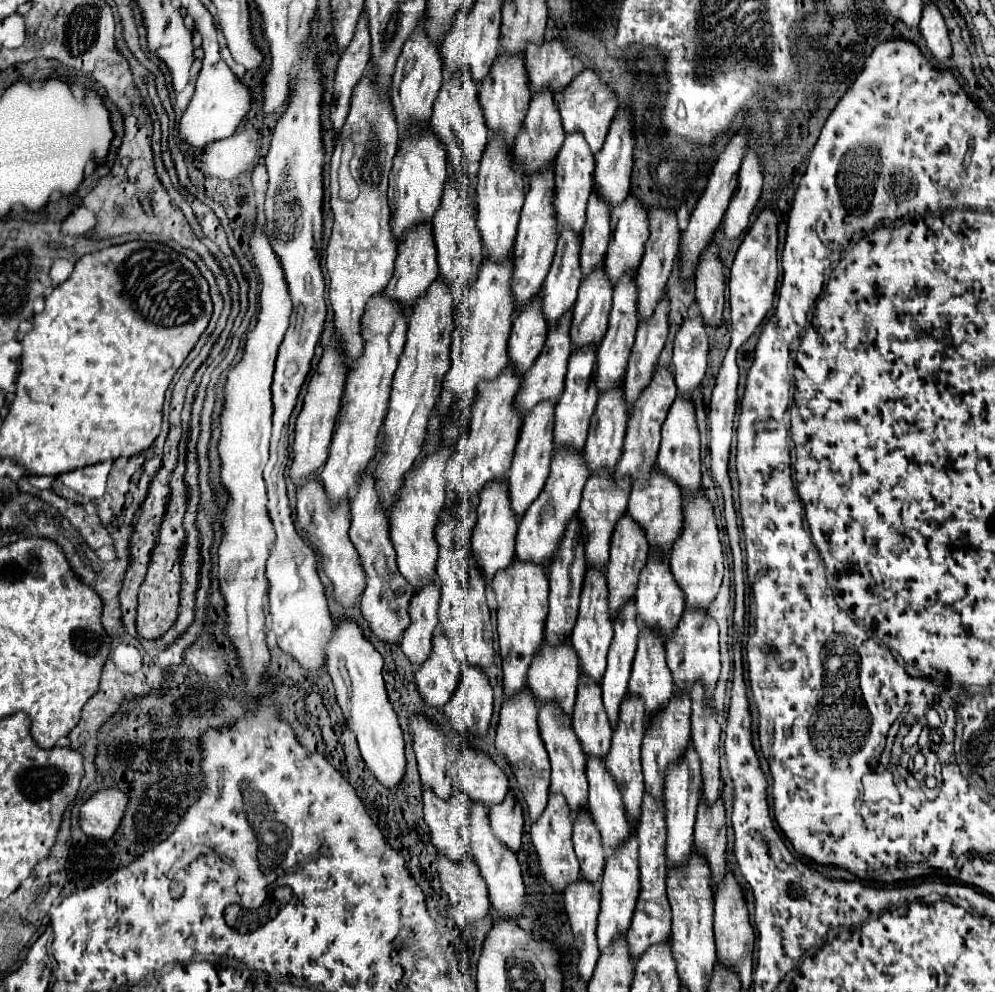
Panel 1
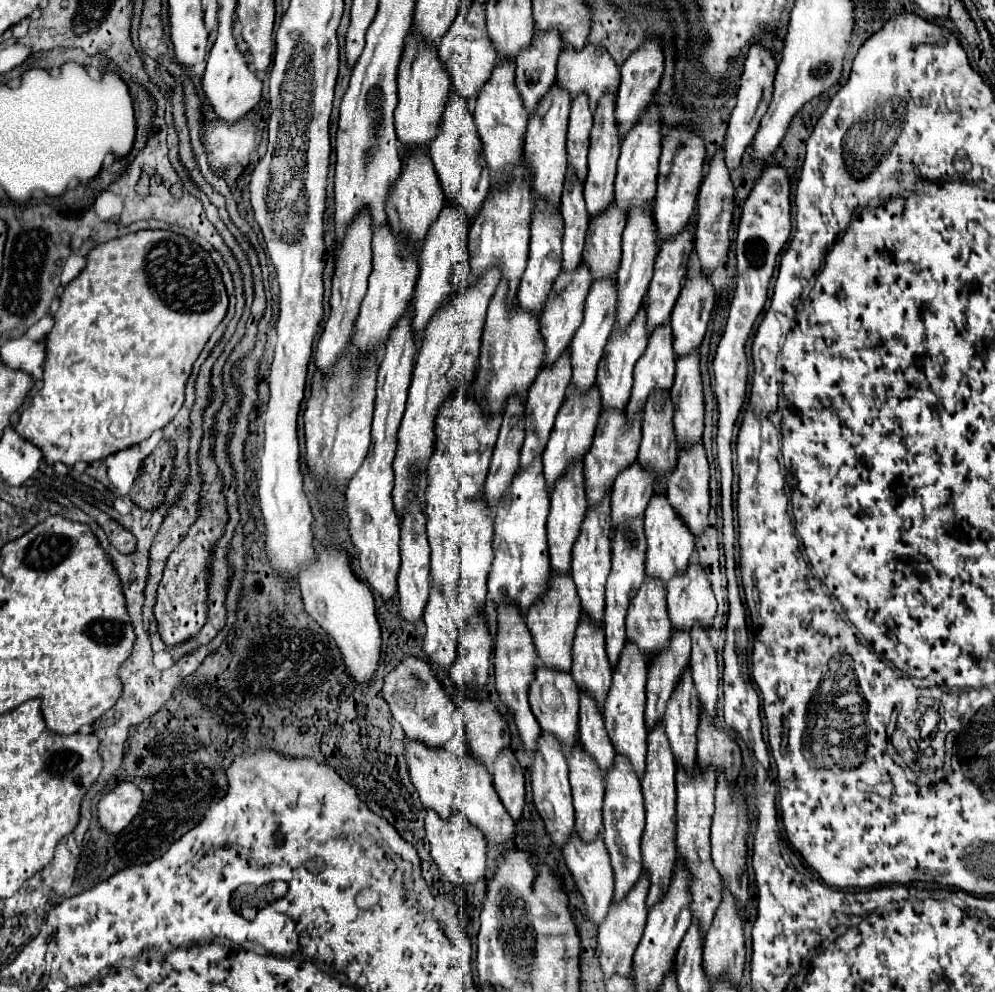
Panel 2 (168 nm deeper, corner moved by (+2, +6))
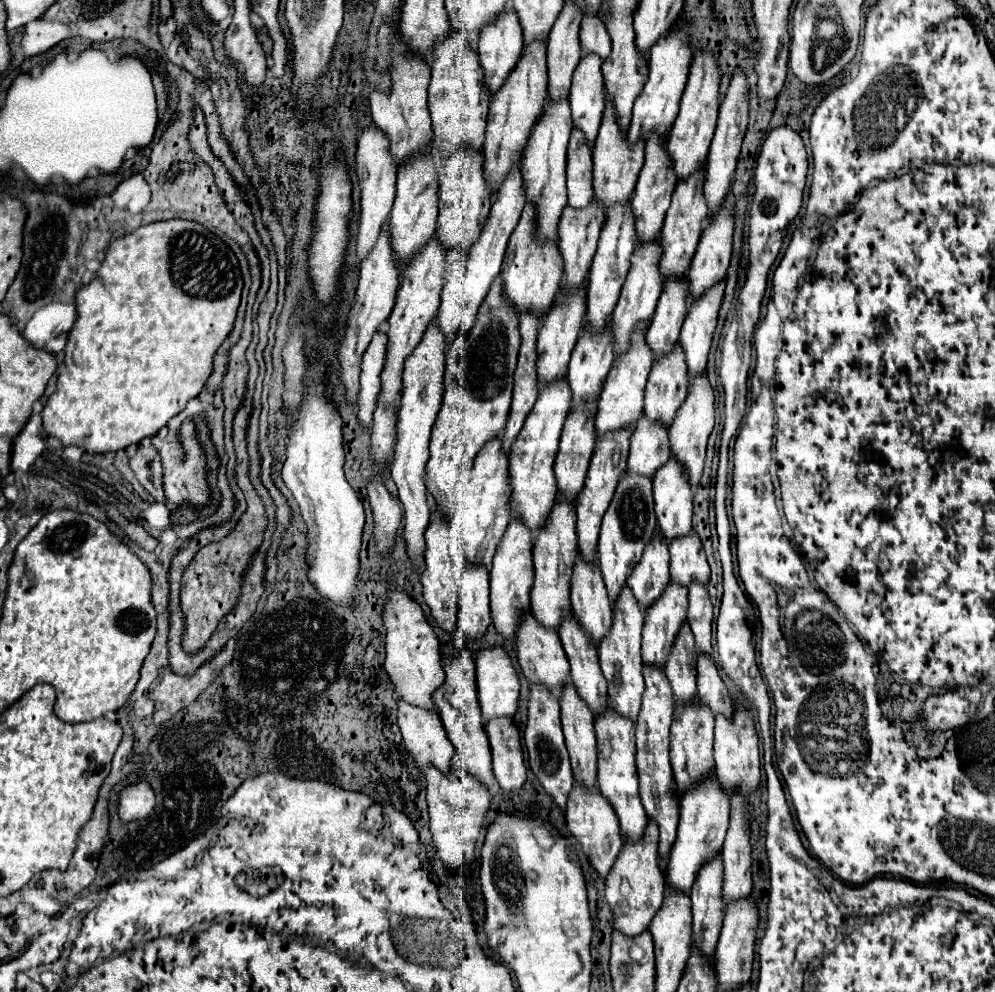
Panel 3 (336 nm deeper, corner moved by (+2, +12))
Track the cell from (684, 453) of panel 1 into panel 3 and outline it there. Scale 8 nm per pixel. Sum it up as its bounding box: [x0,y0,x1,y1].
[680,280,726,376]

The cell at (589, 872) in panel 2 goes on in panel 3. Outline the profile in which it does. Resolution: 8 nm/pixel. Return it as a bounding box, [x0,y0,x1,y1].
[566,784,624,878]

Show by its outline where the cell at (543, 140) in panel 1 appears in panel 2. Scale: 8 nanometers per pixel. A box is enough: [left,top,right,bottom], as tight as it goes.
[516,30,562,116]

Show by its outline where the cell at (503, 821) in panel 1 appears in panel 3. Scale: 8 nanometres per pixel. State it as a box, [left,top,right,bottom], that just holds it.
[484,716,526,792]

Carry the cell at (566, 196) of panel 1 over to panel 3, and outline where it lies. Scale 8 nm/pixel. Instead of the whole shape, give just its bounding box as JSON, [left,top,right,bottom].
[570,56,604,144]

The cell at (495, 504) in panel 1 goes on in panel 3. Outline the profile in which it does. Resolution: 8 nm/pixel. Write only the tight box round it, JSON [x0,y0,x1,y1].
[502,316,540,450]

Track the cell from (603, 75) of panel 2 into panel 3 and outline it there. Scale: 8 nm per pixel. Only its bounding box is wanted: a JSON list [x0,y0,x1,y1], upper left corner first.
[580,16,610,60]

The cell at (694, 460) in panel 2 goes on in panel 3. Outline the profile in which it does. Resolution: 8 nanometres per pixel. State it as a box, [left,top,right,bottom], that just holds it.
[670,372,714,490]

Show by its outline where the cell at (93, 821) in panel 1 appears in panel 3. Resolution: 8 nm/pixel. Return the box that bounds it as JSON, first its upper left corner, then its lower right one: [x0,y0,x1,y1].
[118,782,156,822]

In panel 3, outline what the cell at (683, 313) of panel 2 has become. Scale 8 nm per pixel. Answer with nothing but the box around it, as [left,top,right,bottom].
[688,198,734,300]

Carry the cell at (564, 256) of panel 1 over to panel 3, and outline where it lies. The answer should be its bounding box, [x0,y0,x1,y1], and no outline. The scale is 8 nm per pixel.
[566,128,592,208]

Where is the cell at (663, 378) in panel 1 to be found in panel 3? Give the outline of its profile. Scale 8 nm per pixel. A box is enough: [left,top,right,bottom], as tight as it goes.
[646,280,688,358]

